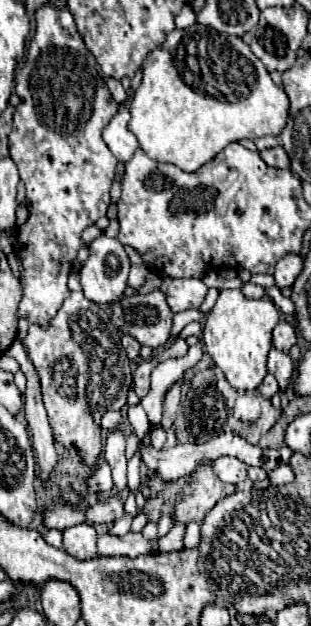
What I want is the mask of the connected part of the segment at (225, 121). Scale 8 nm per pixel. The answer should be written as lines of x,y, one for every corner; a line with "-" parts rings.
195,23
187,29
175,29
161,47
149,53
143,63
143,81
135,91
129,111
131,119
127,127
151,159
157,163
173,163
183,171
197,171
229,143
279,135
289,117
289,97
273,83
265,65
251,53
241,37
225,35

